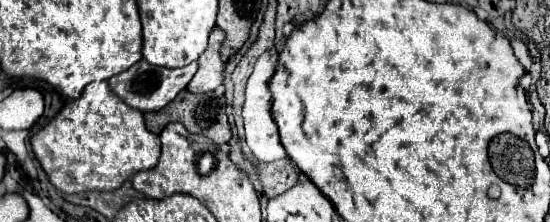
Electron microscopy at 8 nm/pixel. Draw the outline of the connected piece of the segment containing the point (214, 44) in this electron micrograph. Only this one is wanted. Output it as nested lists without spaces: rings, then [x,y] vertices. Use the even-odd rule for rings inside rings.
[[[214,27],[210,33],[208,49],[198,57],[198,71],[188,83],[188,91],[192,93],[208,93],[222,85],[224,79],[224,61],[220,57],[220,45],[224,41],[224,31],[220,27]]]

